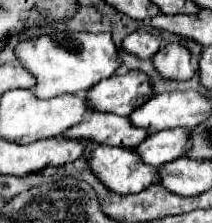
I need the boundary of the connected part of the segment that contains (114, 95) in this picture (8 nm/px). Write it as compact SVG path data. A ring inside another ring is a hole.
M127 72L101 80L91 90L87 90L85 100L93 112L129 116L131 110L141 106L151 94L153 90L149 88L147 76L143 72Z

